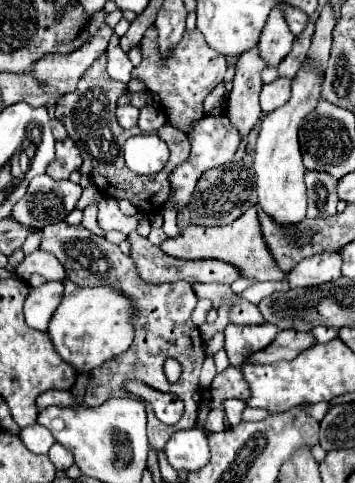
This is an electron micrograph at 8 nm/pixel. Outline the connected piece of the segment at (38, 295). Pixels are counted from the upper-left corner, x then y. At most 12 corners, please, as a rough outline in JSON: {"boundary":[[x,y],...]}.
{"boundary":[[64,284],[30,288],[24,302],[26,324],[46,332],[62,300]]}

